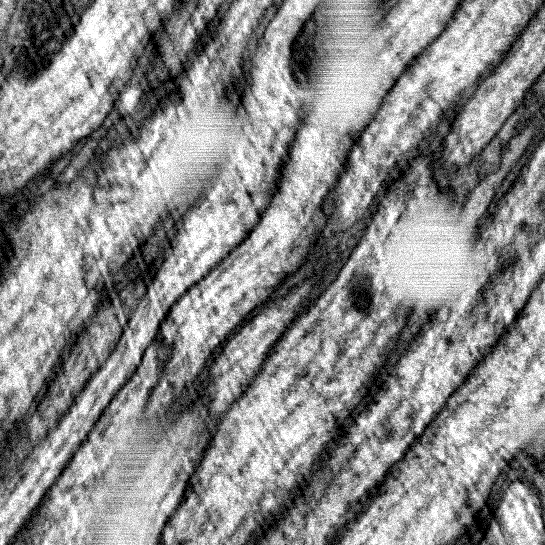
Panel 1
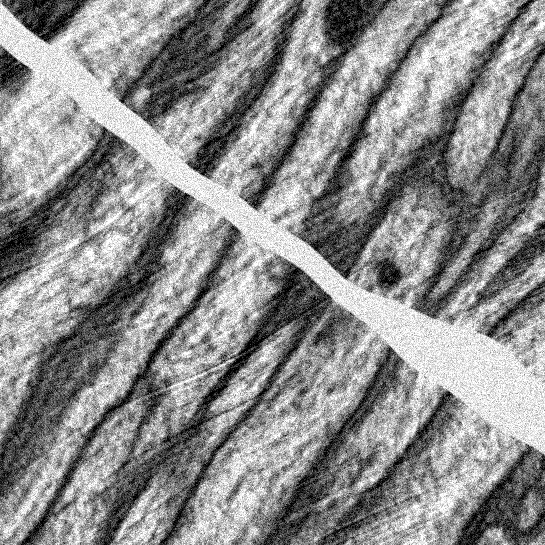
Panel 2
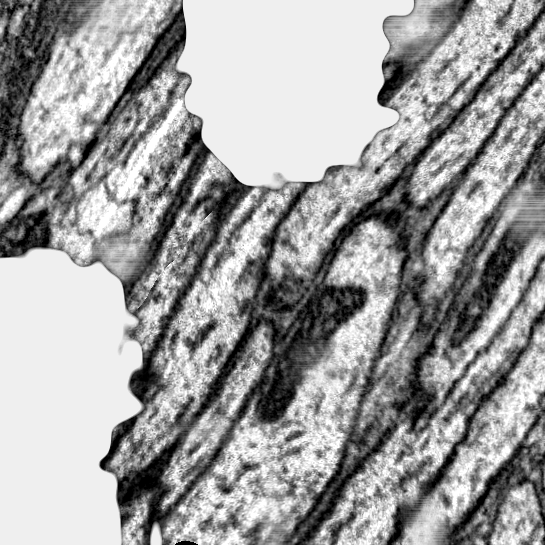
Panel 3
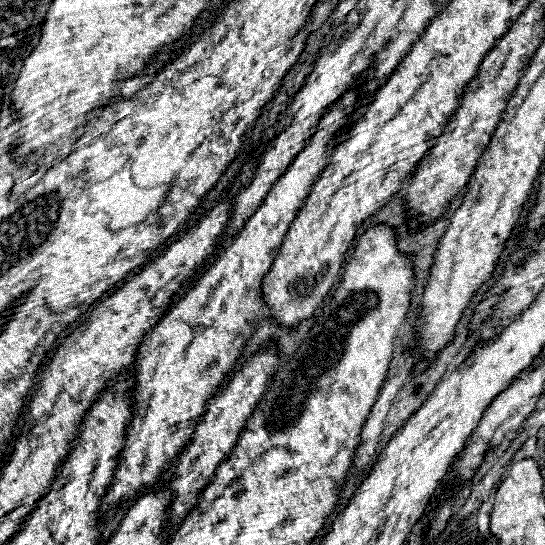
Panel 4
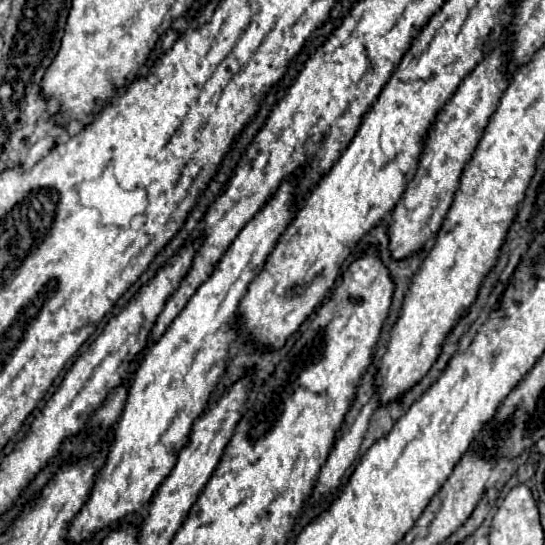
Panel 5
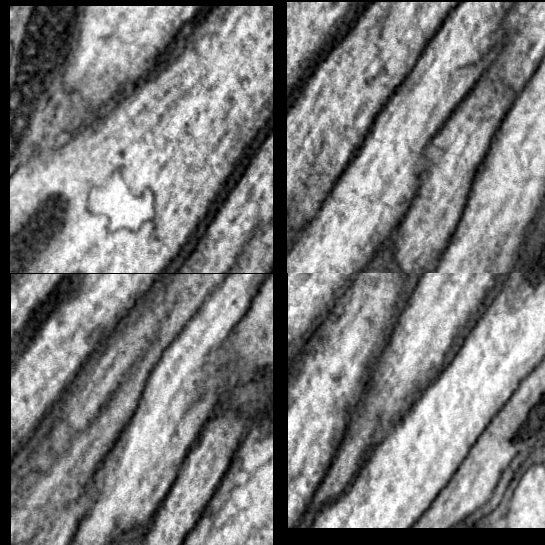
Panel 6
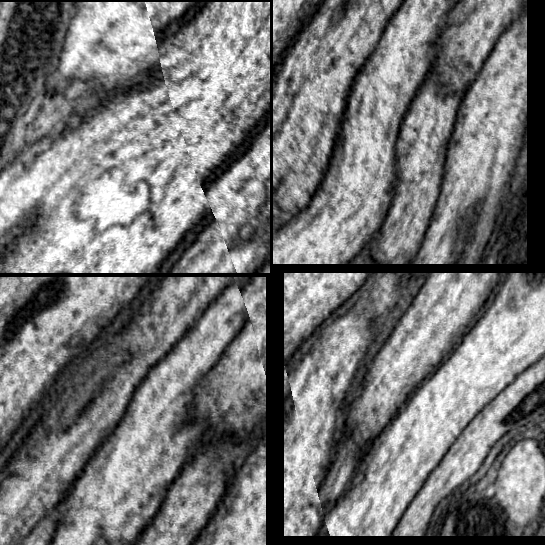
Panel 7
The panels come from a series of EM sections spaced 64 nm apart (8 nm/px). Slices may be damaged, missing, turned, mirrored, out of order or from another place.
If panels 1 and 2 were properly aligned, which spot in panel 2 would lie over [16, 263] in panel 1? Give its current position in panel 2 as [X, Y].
[0, 288]

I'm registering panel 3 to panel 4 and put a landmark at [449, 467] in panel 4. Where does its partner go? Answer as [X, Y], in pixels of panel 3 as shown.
[447, 475]

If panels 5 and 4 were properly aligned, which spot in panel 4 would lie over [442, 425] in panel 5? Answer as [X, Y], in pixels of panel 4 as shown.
[459, 404]

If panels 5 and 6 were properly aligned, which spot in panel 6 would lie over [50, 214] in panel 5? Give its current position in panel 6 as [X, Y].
[59, 220]

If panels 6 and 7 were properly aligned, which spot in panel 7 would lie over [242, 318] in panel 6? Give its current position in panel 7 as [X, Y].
[234, 339]

